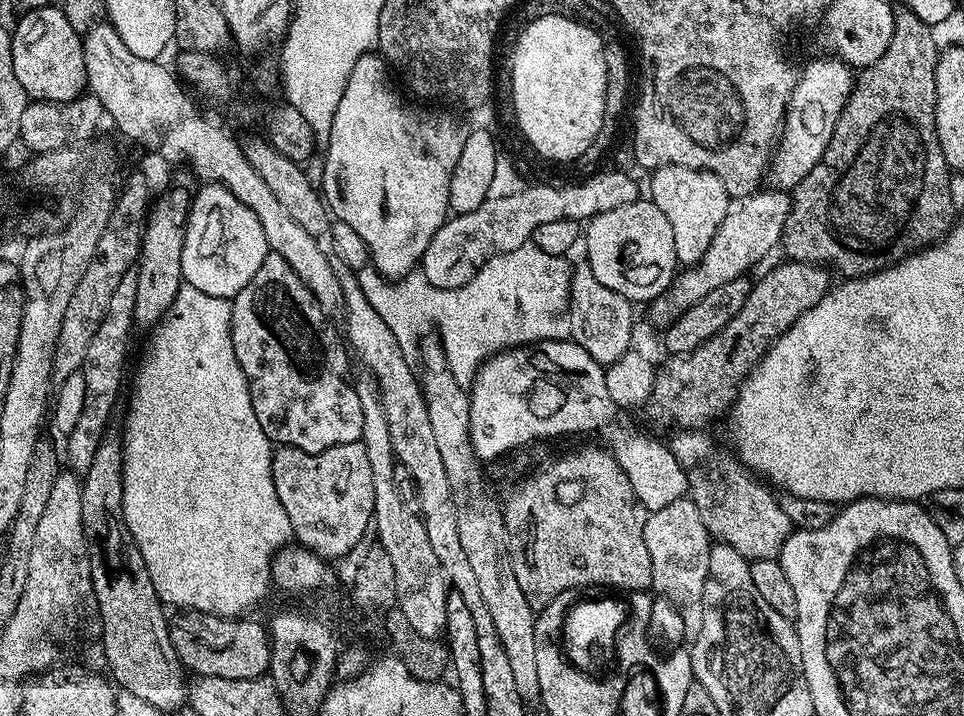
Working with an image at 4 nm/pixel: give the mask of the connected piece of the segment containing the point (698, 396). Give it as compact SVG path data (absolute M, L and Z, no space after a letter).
M797 260L783 263L777 268L770 269L760 281L757 279L753 283L746 302L742 302L742 310L738 310L738 314L734 314L734 318L730 318L730 322L726 322L726 326L722 326L722 330L718 330L714 338L702 342L702 346L698 346L692 352L669 355L667 357L669 360L657 367L652 399L646 405L648 416L654 423L673 424L673 429L676 430L700 430L708 426L704 424L710 423L715 416L723 417L735 404L745 378L755 372L756 365L767 354L770 345L783 332L790 330L790 326L794 326L794 322L798 322L798 318L802 318L802 314L806 314L810 306L822 302L828 289L833 287L834 280L831 280L833 277L827 267L819 264L803 264Z

